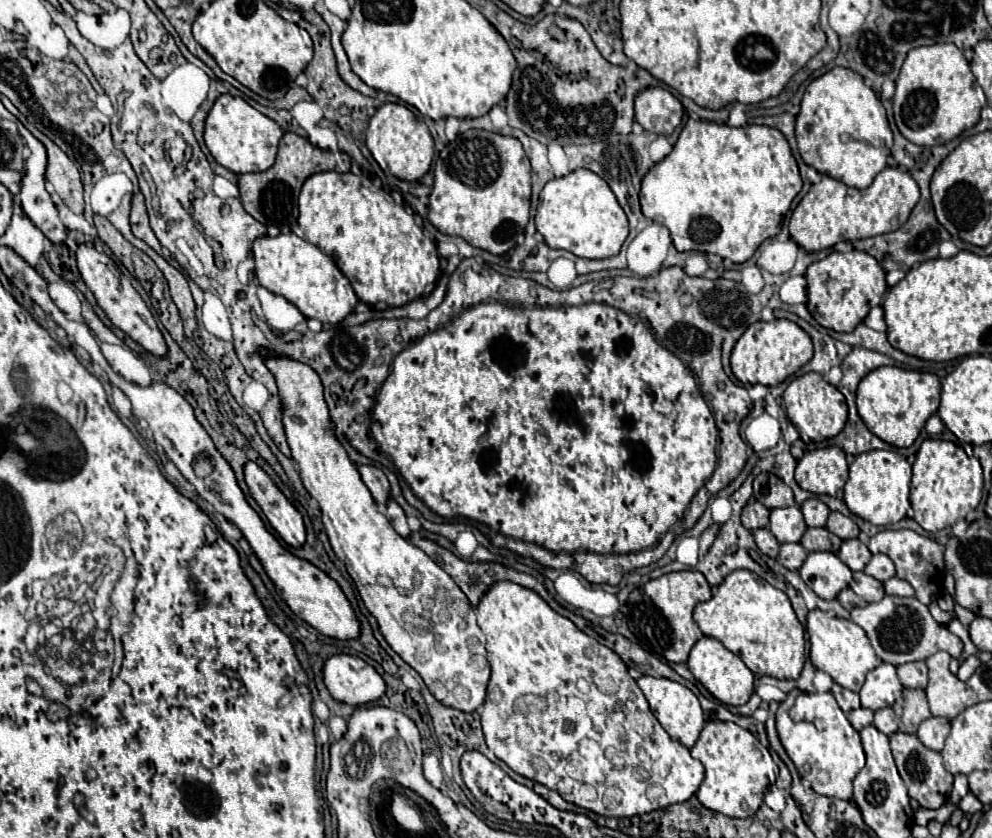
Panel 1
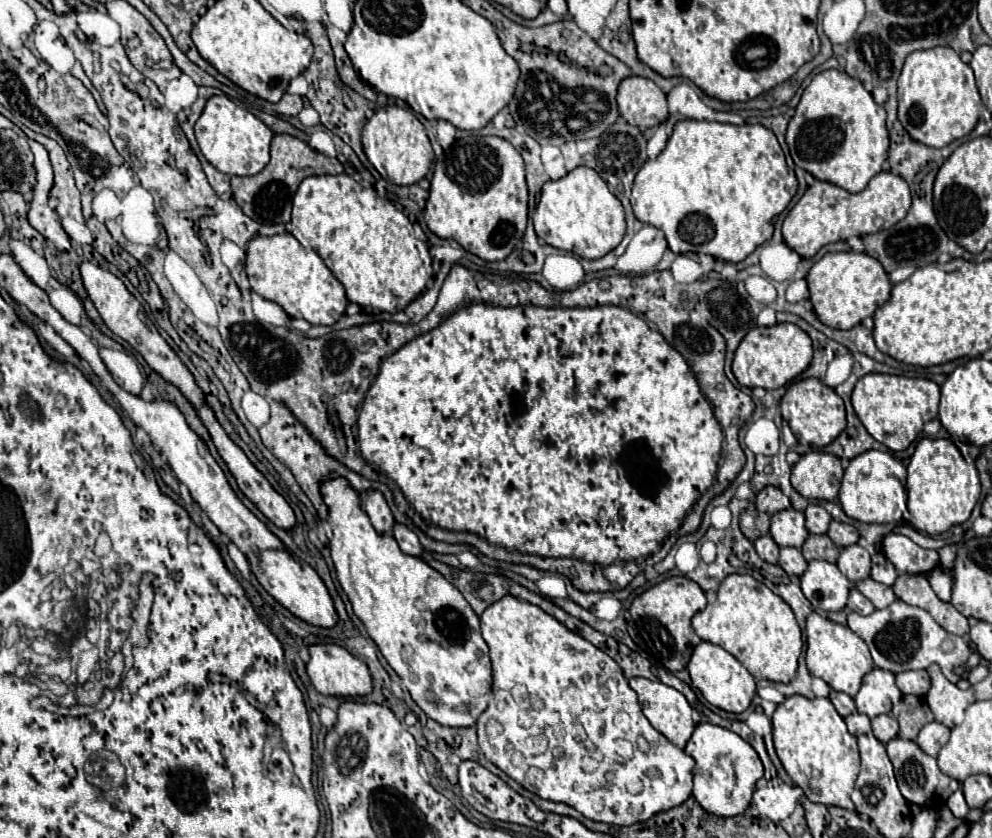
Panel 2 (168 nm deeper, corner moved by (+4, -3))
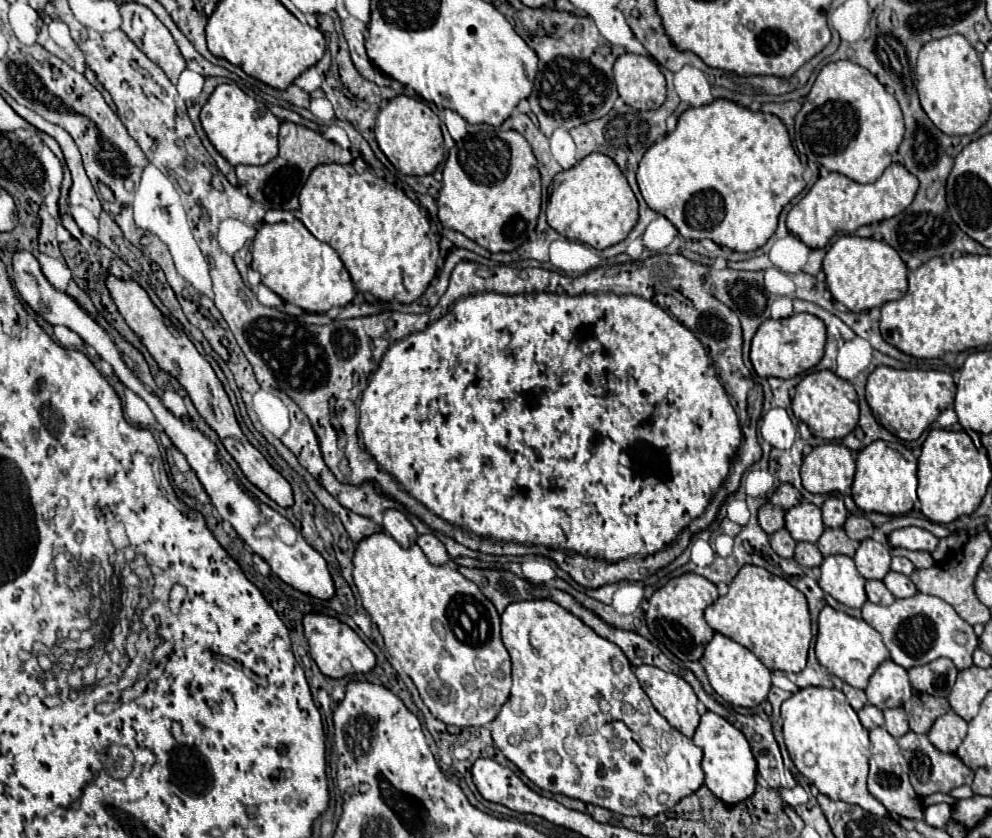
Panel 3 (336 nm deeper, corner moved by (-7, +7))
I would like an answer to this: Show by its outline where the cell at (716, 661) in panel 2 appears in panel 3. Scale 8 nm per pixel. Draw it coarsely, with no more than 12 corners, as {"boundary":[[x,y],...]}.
{"boundary":[[716,632],[700,662],[718,696],[742,708],[766,700],[770,670]]}

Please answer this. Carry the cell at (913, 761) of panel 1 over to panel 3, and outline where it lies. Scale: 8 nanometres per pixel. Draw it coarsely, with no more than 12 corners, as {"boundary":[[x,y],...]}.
{"boundary":[[926,734],[898,738],[920,796],[972,784],[956,754],[940,752]]}

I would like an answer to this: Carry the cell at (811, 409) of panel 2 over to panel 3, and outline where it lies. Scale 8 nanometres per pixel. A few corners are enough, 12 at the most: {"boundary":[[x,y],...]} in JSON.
{"boundary":[[832,370],[796,386],[794,416],[822,440],[858,424],[854,386]]}

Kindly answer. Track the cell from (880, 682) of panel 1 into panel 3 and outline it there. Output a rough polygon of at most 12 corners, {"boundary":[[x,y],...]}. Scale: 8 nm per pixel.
{"boundary":[[884,660],[866,696],[880,710],[912,696],[906,670]]}

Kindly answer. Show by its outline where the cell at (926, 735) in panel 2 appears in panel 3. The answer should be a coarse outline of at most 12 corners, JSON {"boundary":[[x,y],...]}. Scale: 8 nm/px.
{"boundary":[[948,712],[930,732],[942,752],[956,752],[966,736],[966,722]]}

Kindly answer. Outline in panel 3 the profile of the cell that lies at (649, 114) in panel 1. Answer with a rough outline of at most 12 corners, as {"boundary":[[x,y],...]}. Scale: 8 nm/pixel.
{"boundary":[[644,56],[614,64],[620,98],[636,110],[666,102],[666,78]]}

